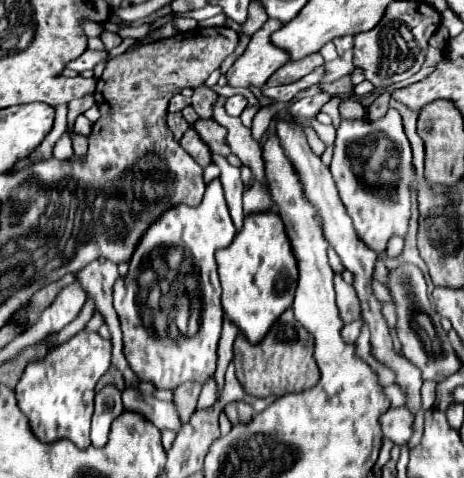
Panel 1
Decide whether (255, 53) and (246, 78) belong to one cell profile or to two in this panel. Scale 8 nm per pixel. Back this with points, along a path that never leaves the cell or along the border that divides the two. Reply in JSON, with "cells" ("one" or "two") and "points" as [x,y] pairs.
{"cells":"one","points":[[244,65]]}

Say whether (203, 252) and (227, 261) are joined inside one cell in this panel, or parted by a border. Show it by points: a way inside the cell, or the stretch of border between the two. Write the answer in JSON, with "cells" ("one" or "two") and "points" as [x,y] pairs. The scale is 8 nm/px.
{"cells":"two","points":[[225,318],[221,302],[222,284],[217,272],[215,254],[217,250],[226,248],[232,243],[237,235],[237,230]]}

